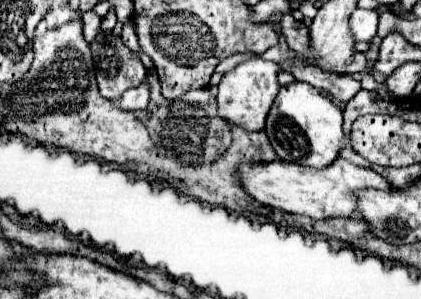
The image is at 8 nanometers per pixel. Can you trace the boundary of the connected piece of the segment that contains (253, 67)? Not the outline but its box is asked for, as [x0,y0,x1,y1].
[217,55,279,131]

